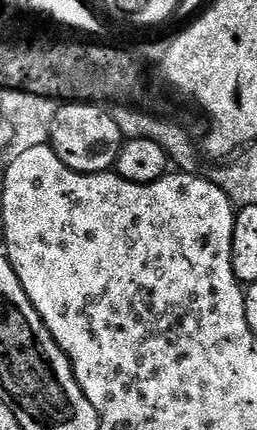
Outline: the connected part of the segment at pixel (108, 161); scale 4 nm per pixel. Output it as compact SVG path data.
M70 102L57 109L54 119L51 119L51 147L59 159L80 173L104 173L112 170L125 141L112 114L95 103Z

